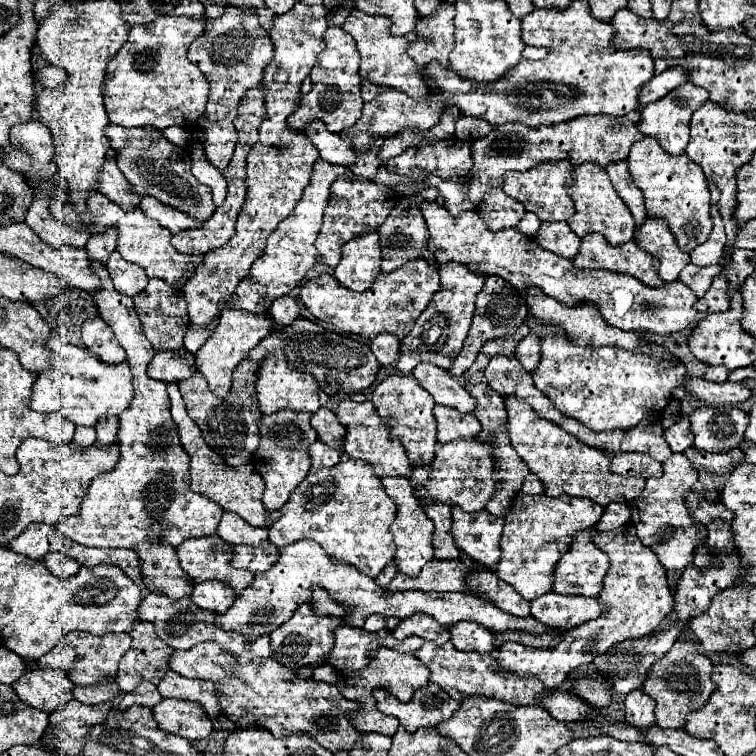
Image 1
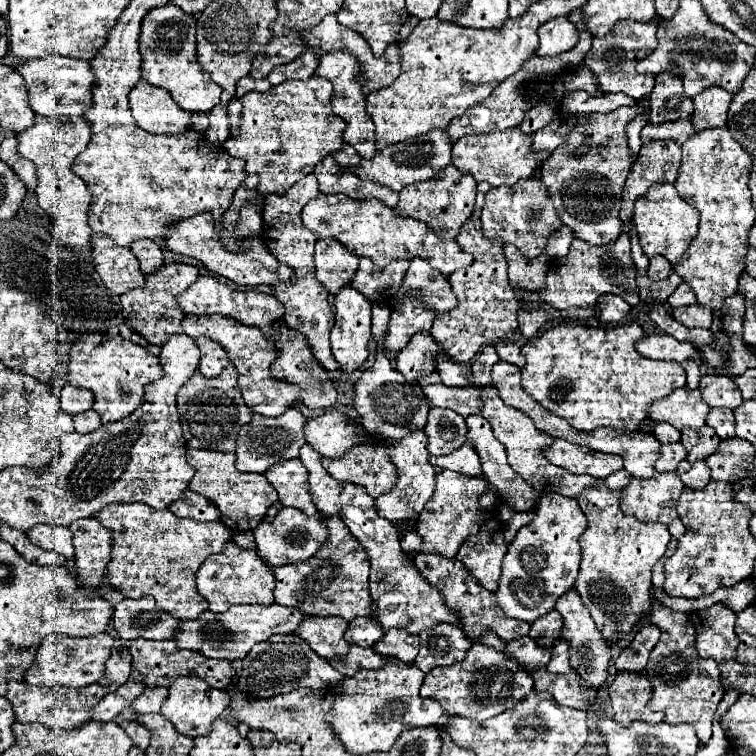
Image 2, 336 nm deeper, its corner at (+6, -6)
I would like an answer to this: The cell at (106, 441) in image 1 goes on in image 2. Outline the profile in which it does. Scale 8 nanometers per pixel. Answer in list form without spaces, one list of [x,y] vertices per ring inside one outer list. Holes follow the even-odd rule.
[[[87,410],[83,414],[73,416],[73,422],[75,422],[75,432],[79,434],[89,434],[101,426],[101,418],[95,410]]]

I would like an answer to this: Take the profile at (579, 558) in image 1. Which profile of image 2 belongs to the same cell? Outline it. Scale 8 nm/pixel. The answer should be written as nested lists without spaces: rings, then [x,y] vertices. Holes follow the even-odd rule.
[[[569,590],[567,594],[563,594],[557,604],[555,604],[555,610],[563,616],[563,634],[561,634],[561,640],[567,640],[569,642],[569,660],[571,660],[571,666],[573,670],[583,678],[583,684],[595,688],[595,690],[601,690],[605,686],[605,680],[607,680],[607,668],[609,668],[609,662],[611,662],[611,644],[609,642],[603,642],[603,636],[601,632],[595,628],[595,622],[589,614],[589,610],[583,606],[579,594],[575,590]]]

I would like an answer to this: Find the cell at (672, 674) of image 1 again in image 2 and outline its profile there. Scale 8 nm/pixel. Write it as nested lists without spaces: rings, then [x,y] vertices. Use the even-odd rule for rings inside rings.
[[[653,608],[647,612],[649,622],[661,630],[661,638],[651,650],[645,676],[653,684],[653,698],[649,708],[665,714],[667,724],[689,722],[695,726],[697,736],[703,744],[711,738],[711,726],[717,712],[717,704],[721,702],[725,688],[719,678],[719,668],[715,660],[699,658],[695,654],[695,628],[685,612],[675,612],[669,608]]]

